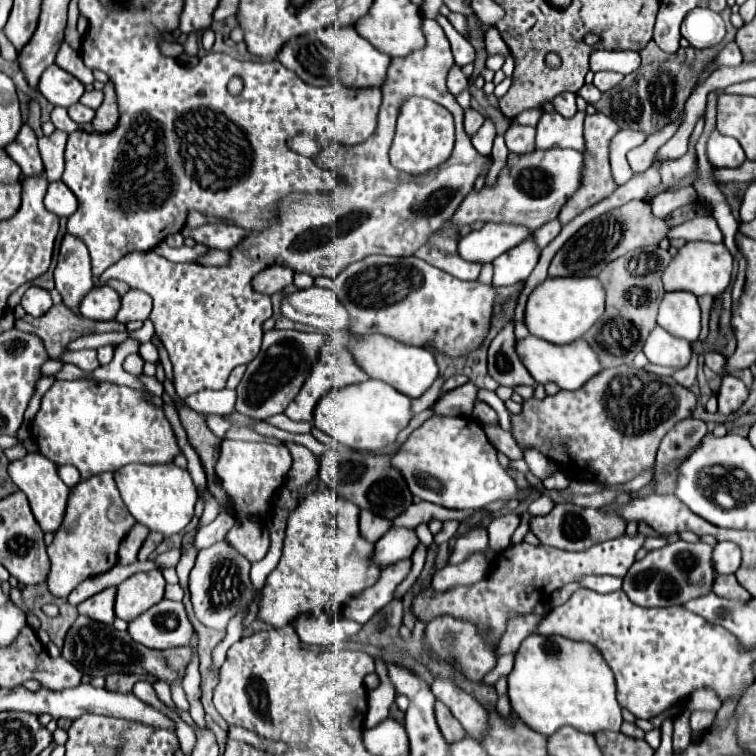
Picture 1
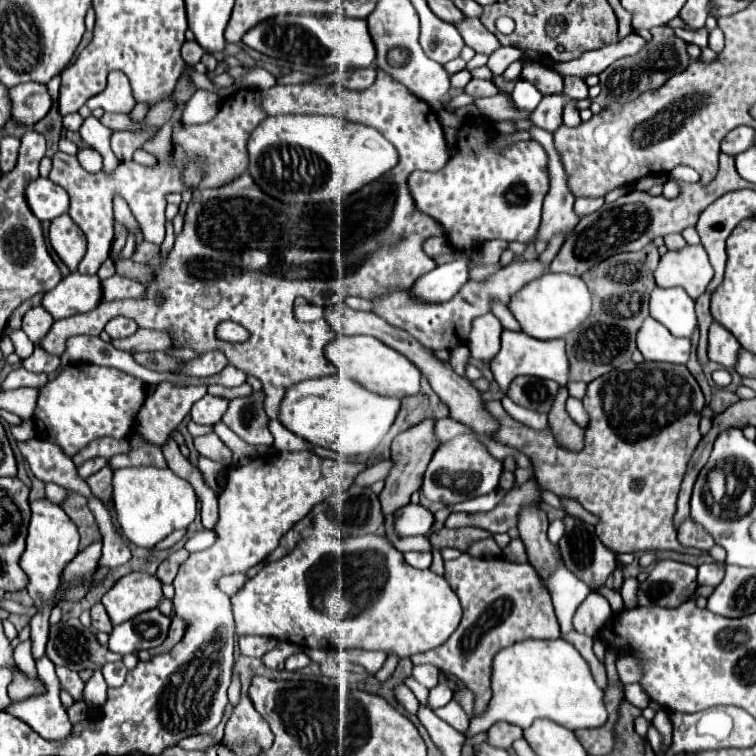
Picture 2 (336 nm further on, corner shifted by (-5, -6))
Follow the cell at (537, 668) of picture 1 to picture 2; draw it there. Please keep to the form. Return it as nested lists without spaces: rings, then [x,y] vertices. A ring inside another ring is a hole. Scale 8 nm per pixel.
[[[527,639],[499,651],[493,661],[491,687],[493,697],[483,715],[471,719],[467,735],[487,731],[497,721],[527,729],[535,719],[551,719],[571,731],[601,727],[607,721],[603,689],[597,687],[589,663],[565,639]]]

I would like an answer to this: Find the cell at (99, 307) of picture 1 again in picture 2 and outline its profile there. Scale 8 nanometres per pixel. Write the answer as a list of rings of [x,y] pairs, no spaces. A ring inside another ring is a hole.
[[[71,273],[69,277],[61,279],[55,289],[45,293],[41,305],[55,319],[65,319],[97,309],[101,299],[103,299],[103,285],[97,275]]]

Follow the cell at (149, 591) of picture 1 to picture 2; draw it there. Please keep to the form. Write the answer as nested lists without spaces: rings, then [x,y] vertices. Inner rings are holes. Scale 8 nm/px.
[[[129,573],[119,579],[101,599],[113,625],[155,609],[163,599],[161,581],[149,573]]]

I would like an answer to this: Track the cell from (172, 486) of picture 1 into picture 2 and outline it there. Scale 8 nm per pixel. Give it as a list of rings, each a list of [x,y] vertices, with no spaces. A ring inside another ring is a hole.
[[[125,467],[115,469],[113,477],[113,501],[117,511],[117,521],[123,535],[139,545],[153,547],[163,541],[175,529],[187,529],[197,515],[197,497],[193,487],[177,477],[169,467]]]

